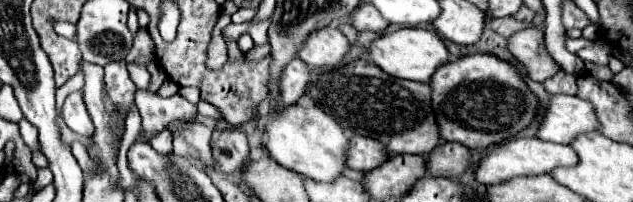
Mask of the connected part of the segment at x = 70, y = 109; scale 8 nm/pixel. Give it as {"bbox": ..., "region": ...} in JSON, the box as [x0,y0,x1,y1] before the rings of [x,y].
{"bbox":[63,92,93,136],"region":[[[75,92],[71,96],[65,98],[65,104],[63,104],[63,118],[65,118],[65,124],[81,134],[81,136],[93,136],[93,122],[87,114],[87,108],[83,104],[83,96],[81,92]]]}

